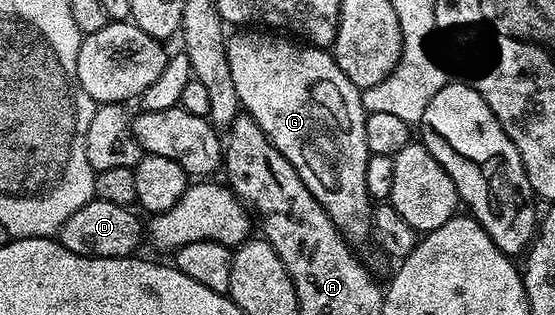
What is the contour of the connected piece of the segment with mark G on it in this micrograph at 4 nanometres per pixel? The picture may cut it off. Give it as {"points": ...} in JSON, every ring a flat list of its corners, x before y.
{"points":[[243,29,233,34,226,38,225,52,237,99,244,112,256,121,283,157,291,162,341,234,355,245,367,241,372,232,373,200,367,193,366,173,370,156,366,141,367,107,363,105,360,88,339,69,337,60,324,48,310,47,259,29]]}

